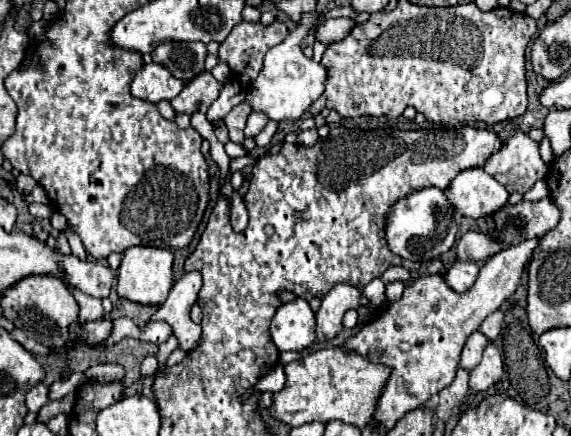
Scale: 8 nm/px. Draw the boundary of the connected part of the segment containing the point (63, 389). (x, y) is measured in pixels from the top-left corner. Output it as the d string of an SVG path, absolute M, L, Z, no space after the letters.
M72 372L67 380L55 381L56 384L49 386L48 398L54 401L75 392L83 378L84 372Z

